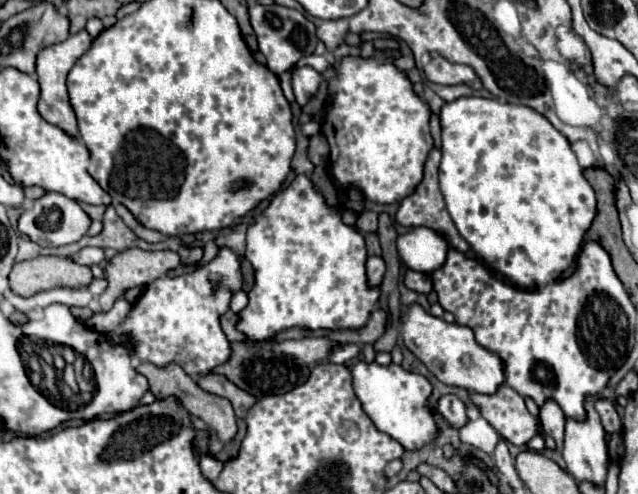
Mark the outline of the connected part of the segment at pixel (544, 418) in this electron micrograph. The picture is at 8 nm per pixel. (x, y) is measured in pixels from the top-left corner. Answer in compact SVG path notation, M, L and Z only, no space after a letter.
M545 402L539 408L539 417L542 429L547 436L553 436L557 440L557 450L561 452L563 446L563 424L565 424L565 414L555 406L555 402Z

